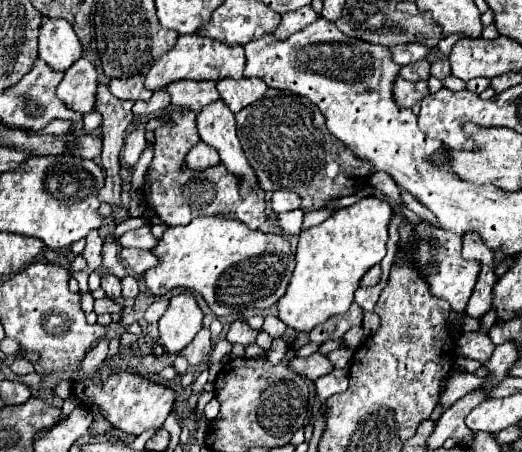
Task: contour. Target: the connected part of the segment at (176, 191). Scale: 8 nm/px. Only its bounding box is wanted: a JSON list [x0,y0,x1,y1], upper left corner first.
[147,110,265,230]

